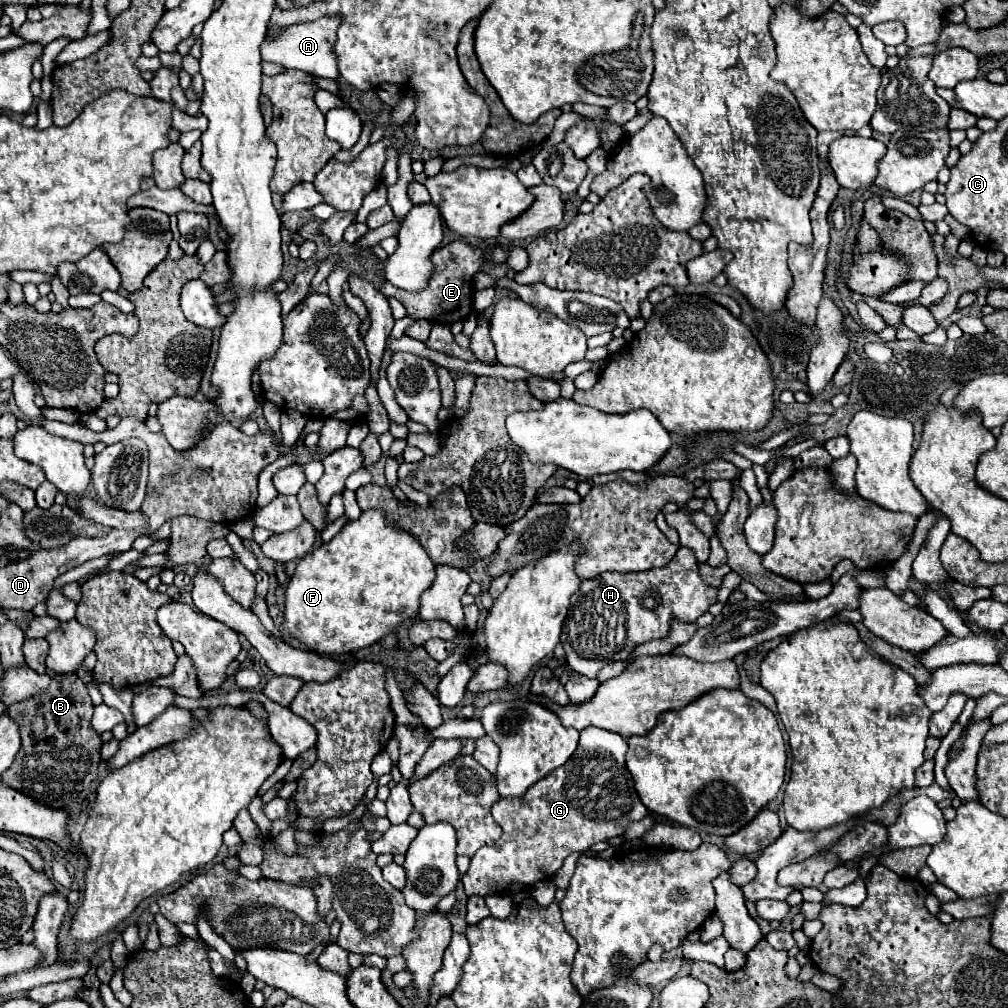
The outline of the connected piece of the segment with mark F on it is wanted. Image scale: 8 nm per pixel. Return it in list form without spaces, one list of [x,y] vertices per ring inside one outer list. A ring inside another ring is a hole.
[[[367,509],[357,521],[347,525],[329,541],[299,559],[295,575],[285,593],[285,629],[305,649],[315,653],[351,653],[369,647],[389,633],[397,633],[401,623],[419,615],[419,597],[433,585],[435,563],[423,545],[407,531],[399,531],[387,521],[383,509]]]

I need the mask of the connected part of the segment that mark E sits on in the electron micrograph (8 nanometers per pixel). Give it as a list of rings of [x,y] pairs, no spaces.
[[[457,239],[453,243],[439,247],[433,253],[431,261],[433,261],[433,273],[431,273],[429,285],[425,289],[405,291],[405,289],[399,289],[399,287],[391,285],[389,281],[385,281],[379,291],[385,297],[395,297],[397,301],[401,301],[403,307],[407,309],[407,315],[413,319],[427,319],[429,323],[443,323],[443,325],[451,325],[455,321],[465,321],[469,317],[469,313],[473,311],[473,277],[487,263],[483,249],[471,247],[463,239]]]

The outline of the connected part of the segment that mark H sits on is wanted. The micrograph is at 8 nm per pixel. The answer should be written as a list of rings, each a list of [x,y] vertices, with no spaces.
[[[681,547],[673,557],[673,561],[669,561],[669,565],[661,569],[651,569],[641,573],[607,571],[595,579],[583,581],[581,589],[571,597],[571,607],[561,633],[561,645],[565,649],[567,663],[573,667],[573,671],[585,677],[597,677],[599,669],[605,663],[625,659],[629,651],[633,651],[639,643],[651,639],[663,639],[665,635],[669,635],[671,619],[693,623],[697,617],[707,613],[709,607],[717,603],[717,591],[719,591],[717,587],[711,587],[701,579],[695,553],[687,547]]]

